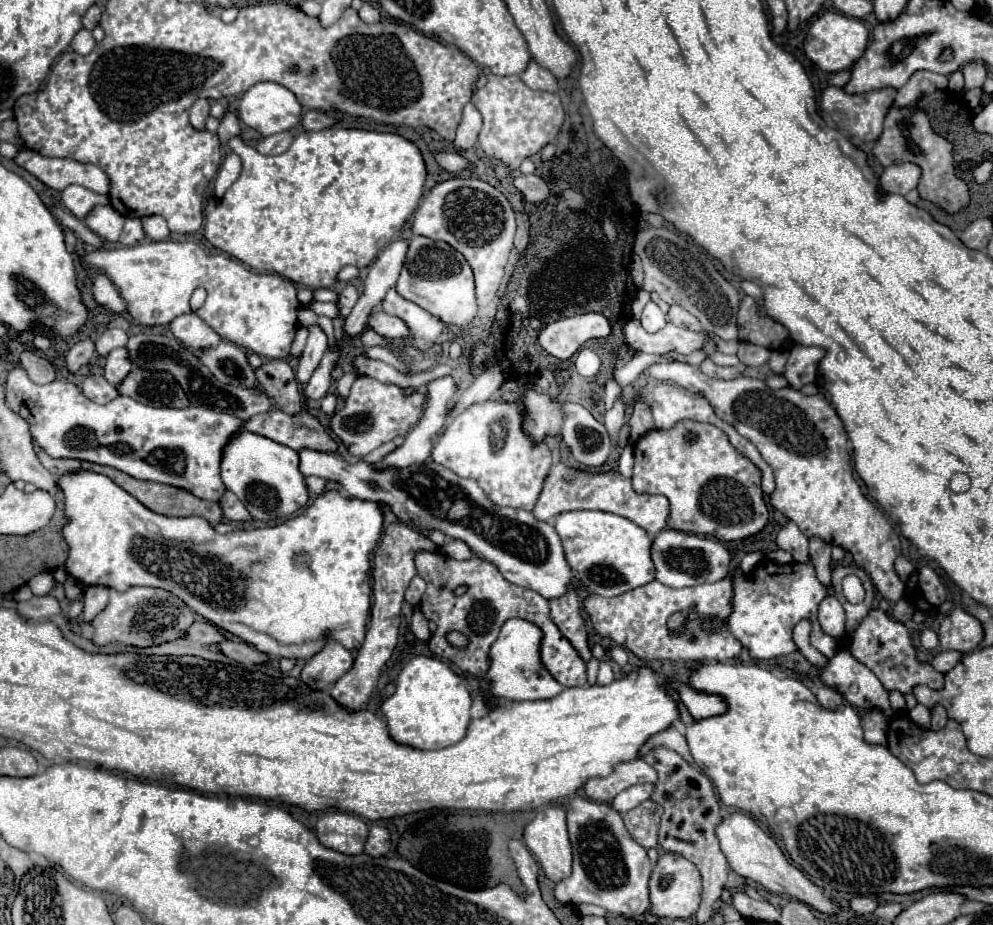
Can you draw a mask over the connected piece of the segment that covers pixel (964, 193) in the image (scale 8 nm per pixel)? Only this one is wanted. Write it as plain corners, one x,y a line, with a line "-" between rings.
892,107
884,121
884,133
874,145
874,155
880,159
884,167
892,163
906,163
906,161
920,165
922,167
922,179
918,185
920,197
932,201
944,211
956,213
964,205
968,205
968,197
970,197
968,185
956,175
952,143
932,129
926,111
918,107

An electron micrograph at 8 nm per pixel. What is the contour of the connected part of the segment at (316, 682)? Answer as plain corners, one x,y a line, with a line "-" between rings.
328,639
324,649
316,653
310,661
306,661
302,669
302,683
314,687
316,691
326,691
328,685
336,683
350,667
354,665
354,657
348,649
344,649
338,641

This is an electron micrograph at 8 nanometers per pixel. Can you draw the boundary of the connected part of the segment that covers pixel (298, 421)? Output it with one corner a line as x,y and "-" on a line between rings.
280,409
258,413
244,423
246,431
264,435
276,443
282,443
290,449
316,449
316,451
334,451
334,439
324,431
310,411
300,411
298,415
286,415

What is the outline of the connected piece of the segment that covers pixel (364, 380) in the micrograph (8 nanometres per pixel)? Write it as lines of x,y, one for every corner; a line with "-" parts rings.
360,375
352,385
350,395
344,399
344,405
332,415
330,429
346,445
350,455
364,457
382,443
388,443
398,435
406,435
418,423
424,411
424,401
424,393
420,391
408,395
400,387

